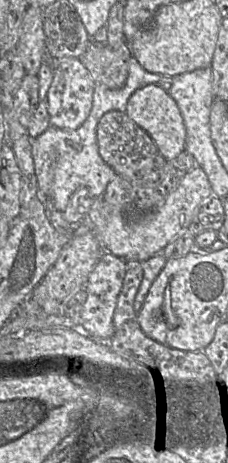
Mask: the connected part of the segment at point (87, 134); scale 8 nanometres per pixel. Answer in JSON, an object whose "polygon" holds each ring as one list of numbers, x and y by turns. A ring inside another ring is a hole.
{"polygon":[[132,56,129,61,129,74,126,84,121,89,110,89,102,84,95,84,90,113,84,123,76,129,58,129,50,126,35,138,30,137,34,172,37,179,36,198,45,205,63,212,74,193,83,187,89,189,95,197,100,197,108,183,117,176,116,172,101,158,98,152,96,128,100,118,108,111,125,112,128,99,139,88,157,84,161,74,144,69]]}

